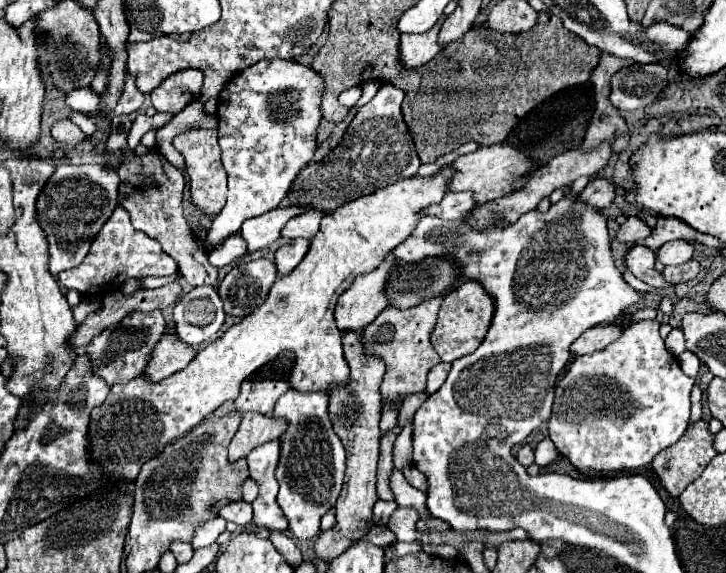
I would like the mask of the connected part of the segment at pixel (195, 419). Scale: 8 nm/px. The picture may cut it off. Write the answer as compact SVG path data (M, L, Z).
M442 169L422 179L402 179L400 183L388 185L372 195L364 195L352 203L344 203L336 211L330 211L322 219L320 231L310 241L310 249L306 257L290 275L276 279L264 305L260 305L256 311L244 317L238 325L232 325L220 339L206 345L200 353L196 353L196 357L190 361L186 369L162 379L160 383L152 383L152 381L148 383L142 377L136 377L126 385L112 385L104 405L96 407L90 415L92 417L90 419L92 457L102 465L104 471L112 475L136 479L136 475L140 473L142 465L148 459L154 459L156 455L160 455L160 451L170 441L186 435L190 429L194 429L198 423L210 417L222 403L236 399L236 395L240 395L240 383L248 375L252 375L254 369L260 369L264 363L268 363L270 355L280 353L284 349L290 349L295 353L295 365L289 374L288 382L296 391L330 393L330 387L334 385L346 387L350 383L350 369L342 355L342 341L340 341L342 335L338 333L334 323L336 301L358 275L374 271L384 261L384 257L388 257L392 249L412 233L412 229L422 217L420 209L432 203L440 203L440 199L446 195L450 175L452 171Z

